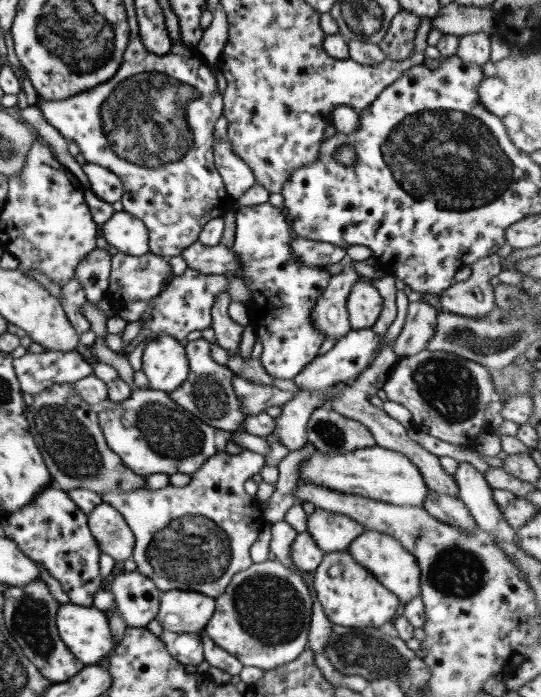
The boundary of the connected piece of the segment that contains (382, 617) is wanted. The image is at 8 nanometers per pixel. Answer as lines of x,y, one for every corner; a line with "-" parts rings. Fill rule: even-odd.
346,551
325,553
322,562
311,574
315,599
319,602
323,615
331,624
339,626
371,627
379,629
385,622
392,623
401,609
400,601
381,585
365,568
358,566
-
339,568
339,574
331,576

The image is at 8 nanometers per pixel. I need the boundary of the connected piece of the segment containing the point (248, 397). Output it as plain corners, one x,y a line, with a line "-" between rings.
234,376
231,380
231,387
235,391
235,395
239,397
241,405
243,405
243,421
251,415
257,415
269,406
282,406
289,402
297,392
301,391
301,387
295,388
293,392
279,390
274,385
261,385
261,383
251,383
243,377

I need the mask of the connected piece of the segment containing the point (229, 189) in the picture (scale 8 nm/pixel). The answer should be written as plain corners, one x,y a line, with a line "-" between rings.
227,139
213,140
212,146
215,170
222,178
222,184
228,197
236,200
248,188
256,184
253,171
239,155
235,155

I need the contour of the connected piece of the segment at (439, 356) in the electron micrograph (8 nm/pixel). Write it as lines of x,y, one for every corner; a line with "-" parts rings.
427,349
414,355
400,356
388,371
382,389
387,400
398,402
409,410
412,426
417,431
459,446
467,446
467,440
475,440
477,434
485,431
483,412
491,398
495,397
496,390
491,380
491,372
483,365
453,353

